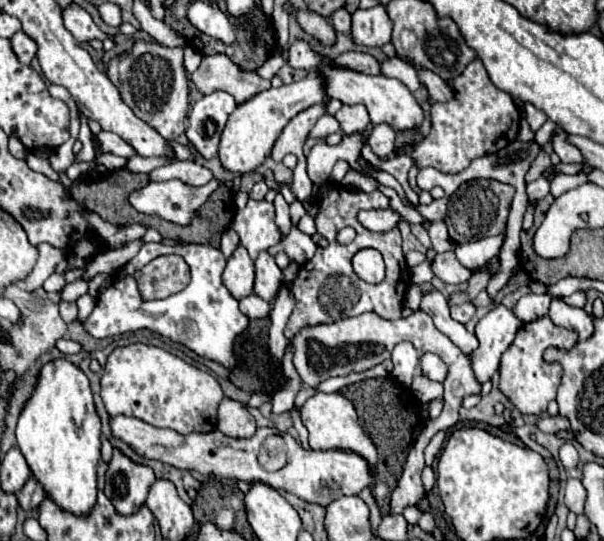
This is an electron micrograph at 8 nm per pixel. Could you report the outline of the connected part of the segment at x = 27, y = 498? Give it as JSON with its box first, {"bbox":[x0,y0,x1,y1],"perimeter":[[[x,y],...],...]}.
{"bbox":[19,478,45,512],"perimeter":[[[29,478],[27,480],[27,484],[23,486],[23,490],[21,490],[21,494],[19,494],[19,506],[25,510],[25,512],[29,512],[29,510],[37,510],[39,506],[41,506],[41,500],[45,498],[45,494],[43,494],[43,488],[37,484],[37,480],[35,478]]]}

